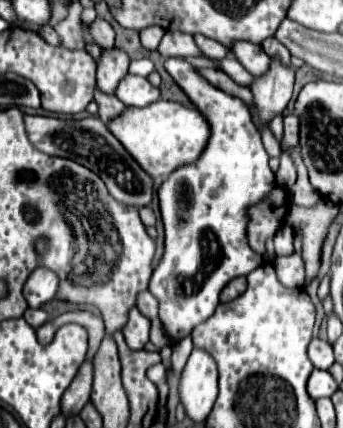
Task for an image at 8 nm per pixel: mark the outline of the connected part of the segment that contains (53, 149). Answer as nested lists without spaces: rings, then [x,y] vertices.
[[[26,115],[26,131],[28,131],[28,139],[36,149],[48,155],[78,161],[80,165],[98,173],[98,177],[106,183],[110,195],[120,203],[126,203],[136,209],[148,207],[152,203],[152,195],[154,195],[152,177],[146,175],[142,167],[138,167],[136,159],[122,147],[122,143],[118,143],[118,139],[108,131],[108,127],[102,125],[98,117],[86,117],[74,121],[74,119]]]

